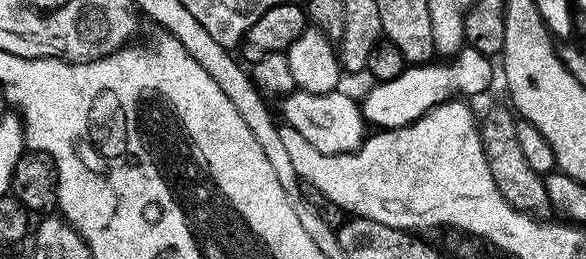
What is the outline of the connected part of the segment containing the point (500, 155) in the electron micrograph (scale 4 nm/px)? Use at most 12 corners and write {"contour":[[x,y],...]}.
{"contour":[[494,106],[479,122],[502,199],[551,218],[544,177],[526,163],[517,114]]}

